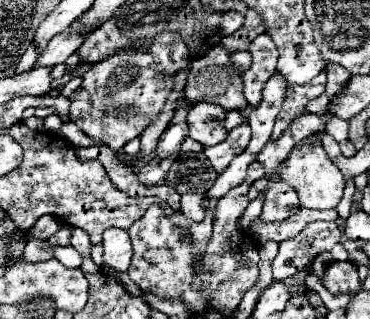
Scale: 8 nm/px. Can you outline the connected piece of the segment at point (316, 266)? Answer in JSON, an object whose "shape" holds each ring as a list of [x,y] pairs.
{"shape":[[[322,253],[322,255],[318,255],[318,257],[314,259],[314,263],[310,265],[310,269],[318,275],[318,279],[322,279],[322,275],[324,275],[326,267],[328,267],[332,261],[334,261],[334,259],[332,259],[332,255],[330,255],[330,253]]]}

